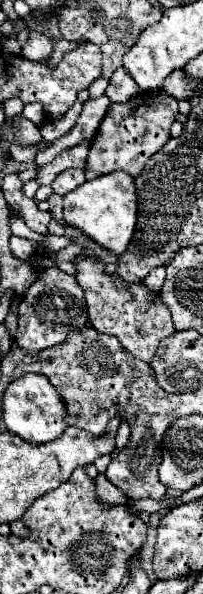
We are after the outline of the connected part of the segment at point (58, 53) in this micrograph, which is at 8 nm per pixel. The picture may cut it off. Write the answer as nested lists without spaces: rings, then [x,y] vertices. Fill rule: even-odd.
[[[58,35],[51,40],[53,44],[53,52],[51,58],[47,62],[47,65],[50,68],[54,68],[55,66],[57,66],[62,60],[62,56],[64,56],[66,53],[68,53],[72,49],[75,49],[79,44],[84,43],[83,41],[78,41],[78,43],[72,43],[64,39],[62,36]]]

